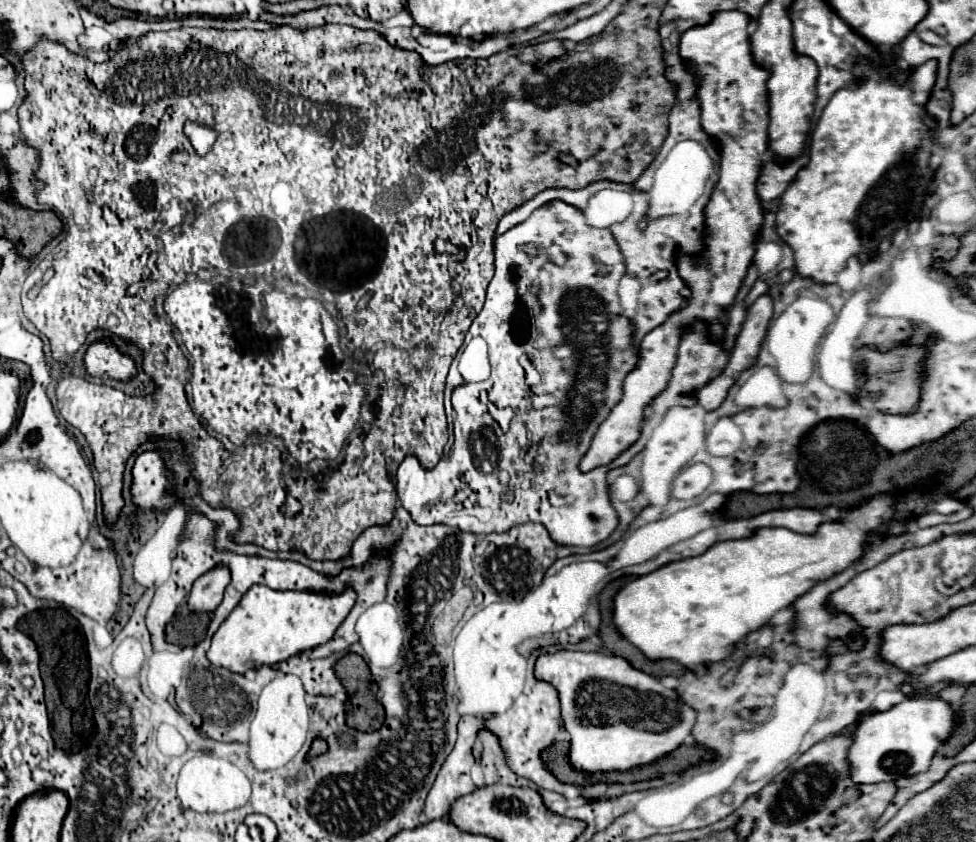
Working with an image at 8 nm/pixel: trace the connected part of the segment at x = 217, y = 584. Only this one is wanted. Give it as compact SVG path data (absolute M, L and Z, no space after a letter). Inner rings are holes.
M213 568L207 574L203 574L195 584L187 600L189 612L213 612L221 600L223 590L229 584L231 576L227 568Z

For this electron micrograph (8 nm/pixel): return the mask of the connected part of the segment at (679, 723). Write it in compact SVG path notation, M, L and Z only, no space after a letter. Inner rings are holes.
M557 650L535 662L535 680L549 682L561 702L561 722L569 732L569 764L577 772L613 772L645 766L667 756L691 734L695 710L687 708L657 678L603 652Z

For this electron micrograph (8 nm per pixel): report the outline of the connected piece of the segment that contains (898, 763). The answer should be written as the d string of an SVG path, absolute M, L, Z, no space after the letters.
M933 696L905 698L887 712L867 714L855 728L853 744L847 752L849 778L855 784L895 782L905 776L927 772L939 744L957 726L955 710Z

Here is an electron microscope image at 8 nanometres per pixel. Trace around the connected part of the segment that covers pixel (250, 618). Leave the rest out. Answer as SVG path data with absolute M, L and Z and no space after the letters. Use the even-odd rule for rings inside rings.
M255 584L215 632L207 658L213 666L237 674L245 674L259 666L275 666L293 654L329 642L353 604L353 590L345 590L339 596L323 596L313 592L279 592L263 584Z

